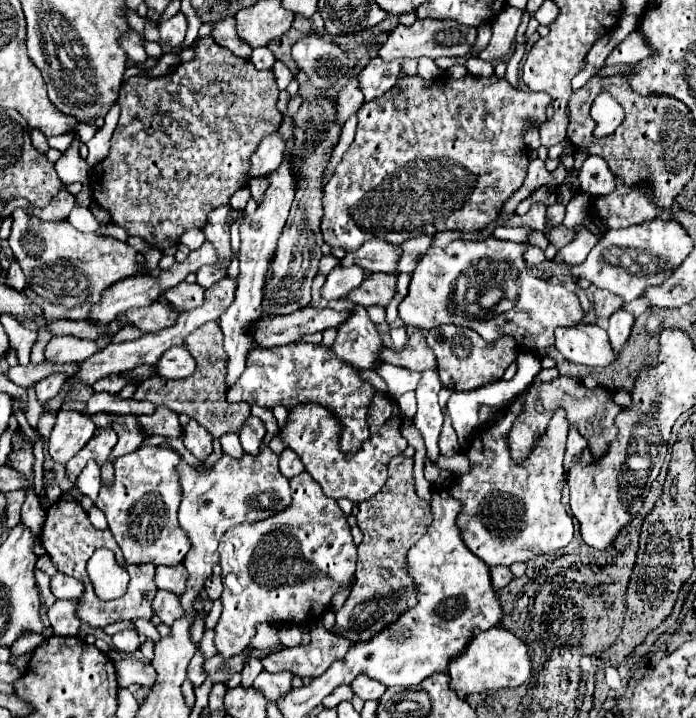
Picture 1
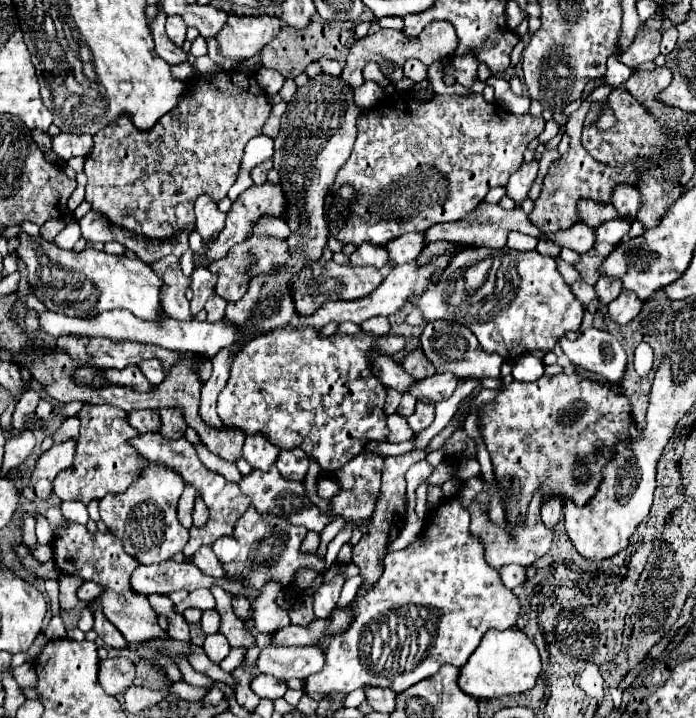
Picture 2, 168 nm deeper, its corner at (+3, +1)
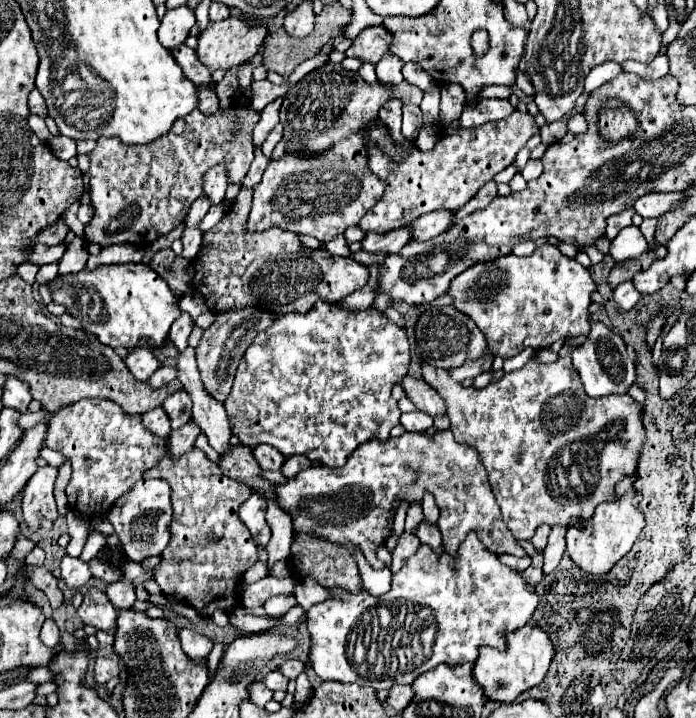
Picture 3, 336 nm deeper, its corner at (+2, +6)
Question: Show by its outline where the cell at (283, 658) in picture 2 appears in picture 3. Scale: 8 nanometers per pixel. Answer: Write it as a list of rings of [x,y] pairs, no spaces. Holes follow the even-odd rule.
[[[287,658],[279,664],[279,672],[287,678],[297,678],[297,674],[303,670],[303,662],[295,660],[295,658]]]

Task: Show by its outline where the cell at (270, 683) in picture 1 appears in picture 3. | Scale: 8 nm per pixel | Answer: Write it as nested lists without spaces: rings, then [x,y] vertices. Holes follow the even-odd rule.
[[[279,670],[269,672],[269,674],[263,678],[263,684],[265,684],[269,690],[287,690],[287,678],[285,678]]]

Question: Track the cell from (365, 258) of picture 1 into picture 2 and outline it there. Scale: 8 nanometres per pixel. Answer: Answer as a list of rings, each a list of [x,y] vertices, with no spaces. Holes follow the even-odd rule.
[[[404,233],[402,237],[386,245],[386,249],[390,249],[388,265],[402,265],[406,261],[412,261],[422,253],[424,247],[426,247],[424,233]]]

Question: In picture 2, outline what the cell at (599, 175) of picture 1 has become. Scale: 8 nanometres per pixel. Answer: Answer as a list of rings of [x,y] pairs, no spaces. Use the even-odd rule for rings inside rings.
[[[620,185],[618,189],[614,189],[612,205],[616,207],[616,211],[618,211],[622,217],[636,219],[642,203],[644,203],[644,201],[642,201],[642,195],[640,195],[638,189],[628,187],[628,185]]]

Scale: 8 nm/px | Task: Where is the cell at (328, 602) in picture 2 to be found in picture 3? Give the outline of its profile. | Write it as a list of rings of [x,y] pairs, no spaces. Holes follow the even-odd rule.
[[[469,532],[467,540],[459,544],[457,556],[447,556],[445,550],[439,556],[427,544],[421,544],[419,550],[405,560],[403,568],[392,575],[391,589],[383,596],[373,596],[363,586],[359,592],[343,592],[343,588],[327,588],[327,592],[331,592],[331,598],[315,604],[307,612],[313,670],[321,680],[357,682],[373,686],[375,690],[389,690],[395,684],[413,684],[417,676],[433,670],[439,664],[455,666],[475,662],[479,646],[503,648],[503,634],[525,626],[539,604],[537,594],[527,588],[519,572],[501,564],[493,552],[487,552],[481,540],[477,540],[475,532]],[[399,602],[401,606],[397,606]],[[377,606],[389,608],[389,612],[393,614],[391,626],[379,626]],[[347,636],[357,636],[357,672],[351,664],[351,656],[347,656]],[[401,636],[405,636],[405,646],[401,646],[399,642]]]

